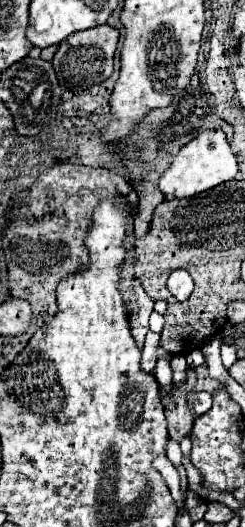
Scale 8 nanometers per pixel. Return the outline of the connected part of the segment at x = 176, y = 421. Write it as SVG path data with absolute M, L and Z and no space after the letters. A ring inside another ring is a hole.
M188 365L186 379L180 385L172 383L170 393L162 389L162 405L164 405L166 423L168 423L168 433L170 433L170 439L178 443L184 437L190 437L190 431L192 431L194 417L192 417L192 407L188 407L186 395L194 389L194 385L196 385L196 369Z

